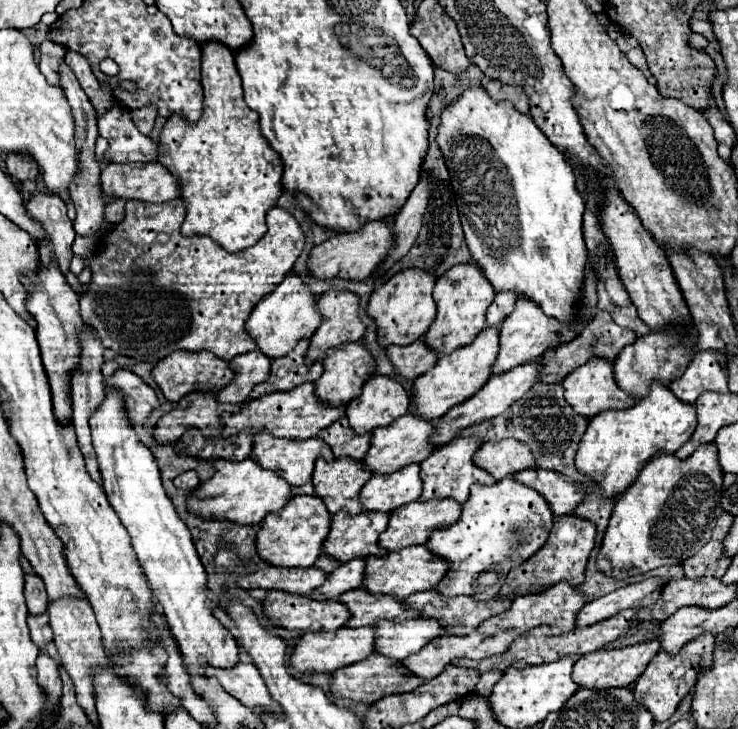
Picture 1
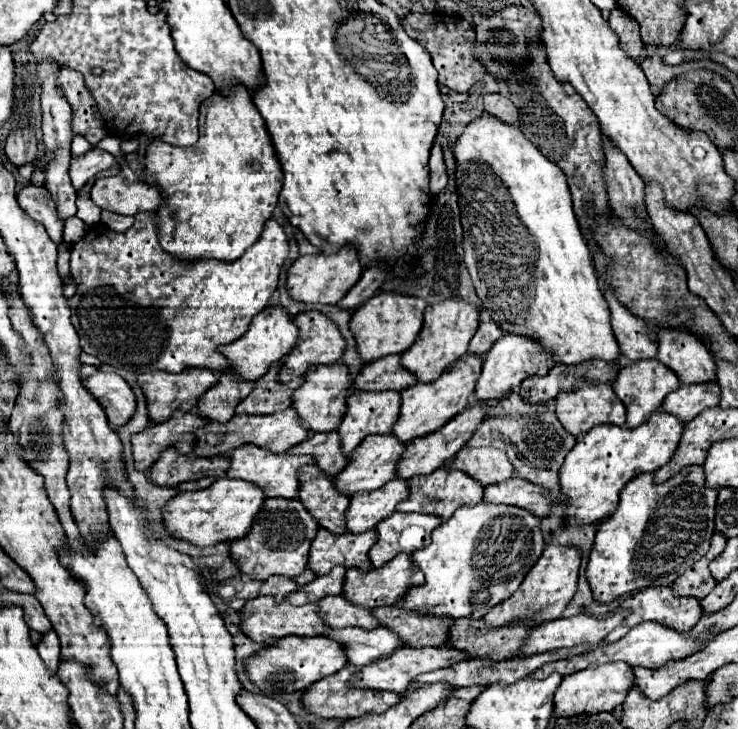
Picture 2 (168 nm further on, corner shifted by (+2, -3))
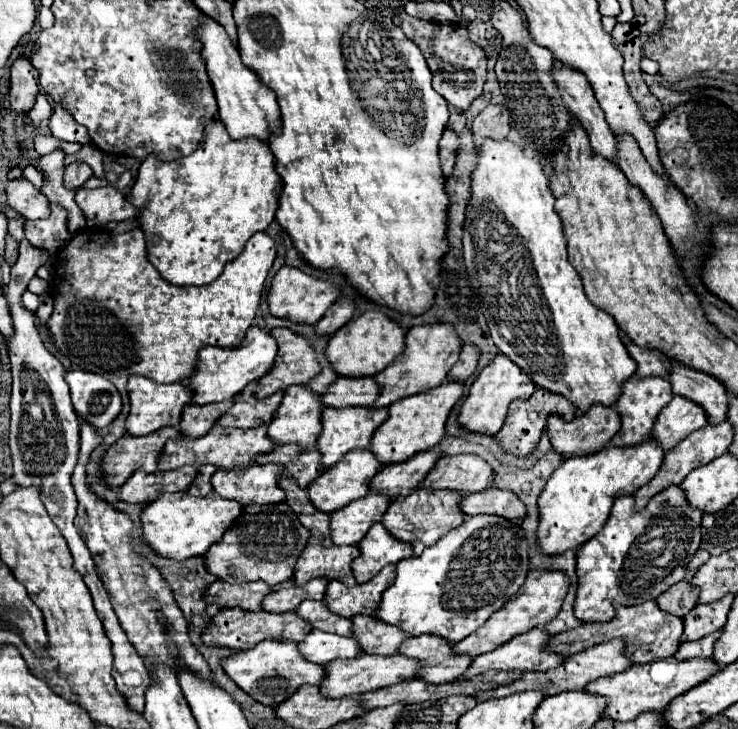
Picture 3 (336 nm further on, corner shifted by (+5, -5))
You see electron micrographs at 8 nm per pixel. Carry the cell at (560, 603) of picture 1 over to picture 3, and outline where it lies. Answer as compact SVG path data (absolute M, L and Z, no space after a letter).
M419 635L407 639L405 645L401 645L401 653L421 661L423 669L417 677L429 683L455 681L469 669L475 659L473 655L453 653L453 643L443 641L437 635Z

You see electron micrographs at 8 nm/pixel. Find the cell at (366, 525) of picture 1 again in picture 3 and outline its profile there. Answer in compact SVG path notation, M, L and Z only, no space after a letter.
M311 537L307 541L307 547L301 553L301 559L297 561L295 569L295 583L305 585L307 581L315 577L327 577L327 579L339 579L347 587L357 585L357 579L353 577L351 563L355 557L359 557L357 545L331 545L325 547L317 537Z

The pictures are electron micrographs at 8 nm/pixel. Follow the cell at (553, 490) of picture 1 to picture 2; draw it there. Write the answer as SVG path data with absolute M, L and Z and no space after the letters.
M508 479L498 485L488 485L484 487L484 497L486 503L496 503L496 505L514 505L520 509L530 511L534 517L544 517L550 513L552 501L544 491L540 491L536 485L524 481L524 479Z

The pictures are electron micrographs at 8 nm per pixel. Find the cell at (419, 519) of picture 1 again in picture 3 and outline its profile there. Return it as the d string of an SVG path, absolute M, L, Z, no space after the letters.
M375 523L369 533L359 543L361 555L353 561L353 573L357 577L357 583L367 583L371 577L375 577L385 565L397 563L405 557L413 555L413 549L409 543L399 541L393 537L383 523Z

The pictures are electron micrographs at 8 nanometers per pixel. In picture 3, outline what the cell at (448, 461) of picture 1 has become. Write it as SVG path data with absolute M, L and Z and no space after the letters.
M417 487L409 495L393 499L393 503L389 505L381 523L389 529L389 533L405 531L405 535L409 535L409 537L401 539L401 541L413 543L413 555L419 555L425 547L435 545L447 531L459 527L465 521L467 515L461 511L461 499L463 499L461 493L457 493L453 489Z

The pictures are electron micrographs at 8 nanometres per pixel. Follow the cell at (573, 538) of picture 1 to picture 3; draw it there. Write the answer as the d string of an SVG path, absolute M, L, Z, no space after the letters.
M553 569L529 571L529 575L521 587L521 593L517 597L513 597L513 601L507 601L497 613L493 613L493 617L489 617L489 621L485 621L485 625L481 625L481 629L477 629L477 633L471 633L469 637L465 637L457 645L453 645L455 653L483 655L483 653L489 653L489 651L497 649L499 645L507 643L515 635L521 635L533 627L547 625L549 621L553 621L557 617L561 603L569 591L569 585L571 585L569 577L565 577L565 573L561 573L561 571L553 571Z

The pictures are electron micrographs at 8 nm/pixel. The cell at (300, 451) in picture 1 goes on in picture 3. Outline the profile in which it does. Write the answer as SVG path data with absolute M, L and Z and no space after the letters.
M267 463L251 467L217 469L211 479L211 485L217 495L225 499L235 499L241 505L267 505L281 503L285 499L285 491L279 487L281 477L281 465Z

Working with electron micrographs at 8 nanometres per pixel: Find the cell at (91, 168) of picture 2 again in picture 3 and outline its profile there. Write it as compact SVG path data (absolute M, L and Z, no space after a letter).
M73 161L65 169L65 185L67 185L67 189L79 189L91 175L93 175L93 171L87 163Z

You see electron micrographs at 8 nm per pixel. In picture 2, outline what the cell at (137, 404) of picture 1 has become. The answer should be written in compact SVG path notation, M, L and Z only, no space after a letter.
M98 371L84 379L84 387L102 405L110 425L120 427L128 423L130 415L134 413L136 399L130 385L120 375Z

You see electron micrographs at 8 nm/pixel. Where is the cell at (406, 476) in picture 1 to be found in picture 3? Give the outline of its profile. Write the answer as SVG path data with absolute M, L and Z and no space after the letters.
M369 493L363 499L331 513L331 539L337 545L357 545L365 533L383 519L391 499L381 493Z

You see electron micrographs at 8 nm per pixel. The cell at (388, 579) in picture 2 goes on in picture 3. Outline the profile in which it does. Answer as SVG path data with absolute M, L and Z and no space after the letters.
M387 565L371 581L355 585L351 589L337 579L329 581L329 587L323 599L325 599L325 605L333 613L341 613L341 617L353 617L357 613L373 615L381 603L383 591L391 583L393 583L393 565Z

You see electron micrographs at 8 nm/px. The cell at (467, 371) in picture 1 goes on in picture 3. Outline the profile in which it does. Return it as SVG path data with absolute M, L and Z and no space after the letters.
M447 381L437 389L403 397L389 405L389 419L375 431L371 439L371 451L383 465L405 461L413 457L417 451L435 447L445 437L445 423L453 409L453 405L463 397L465 383L461 381Z

